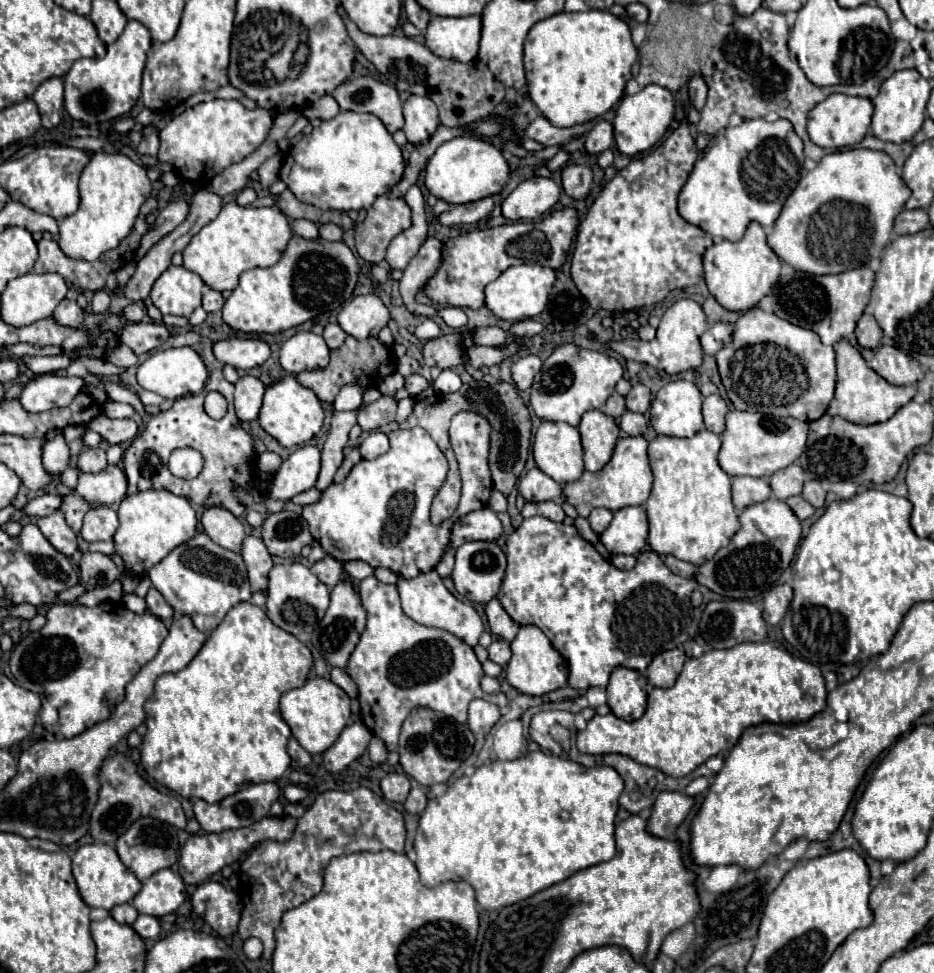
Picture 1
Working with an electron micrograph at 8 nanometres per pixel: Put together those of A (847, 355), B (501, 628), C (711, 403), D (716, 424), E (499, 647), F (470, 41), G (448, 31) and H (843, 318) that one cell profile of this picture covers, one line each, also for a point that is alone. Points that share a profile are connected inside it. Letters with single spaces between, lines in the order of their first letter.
A
B
C D
E
F G
H

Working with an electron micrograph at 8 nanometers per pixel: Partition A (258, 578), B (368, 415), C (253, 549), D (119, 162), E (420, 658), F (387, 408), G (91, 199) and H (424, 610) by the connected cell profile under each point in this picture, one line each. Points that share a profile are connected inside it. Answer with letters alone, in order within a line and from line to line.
A C
B F
D G
E
H

